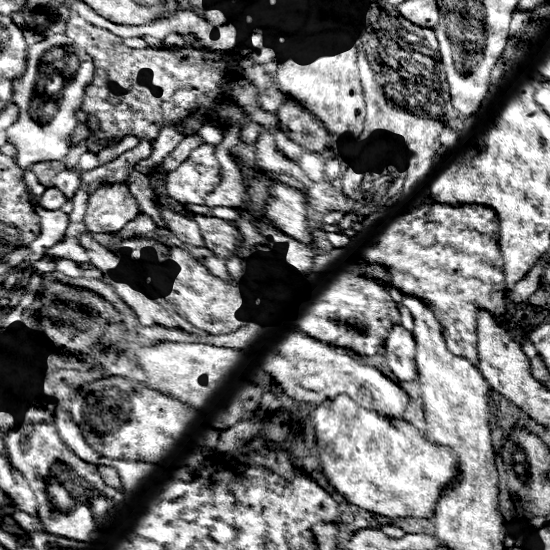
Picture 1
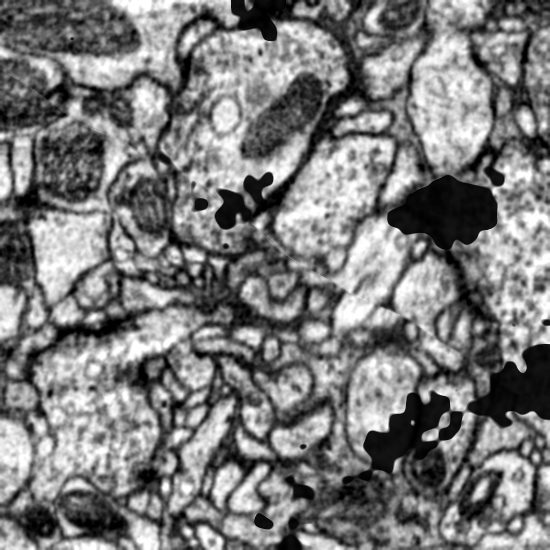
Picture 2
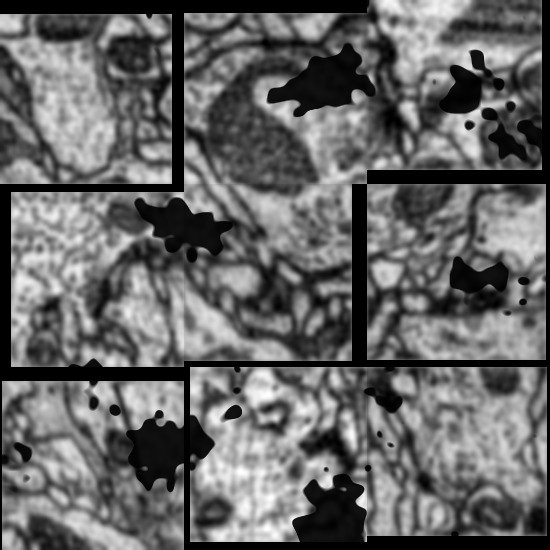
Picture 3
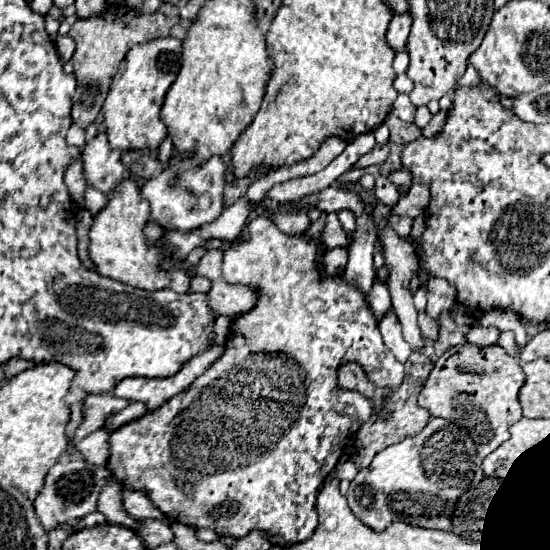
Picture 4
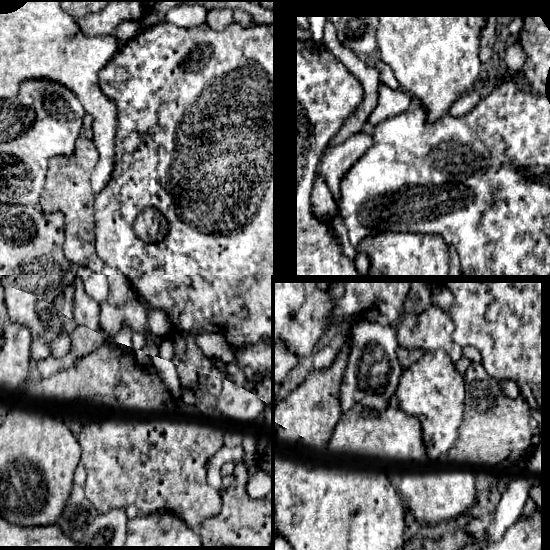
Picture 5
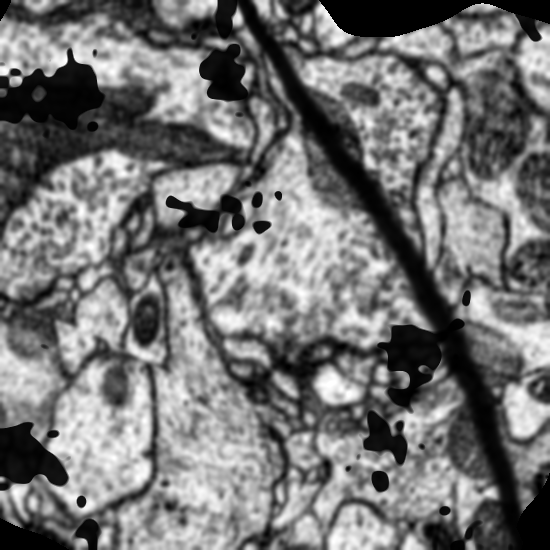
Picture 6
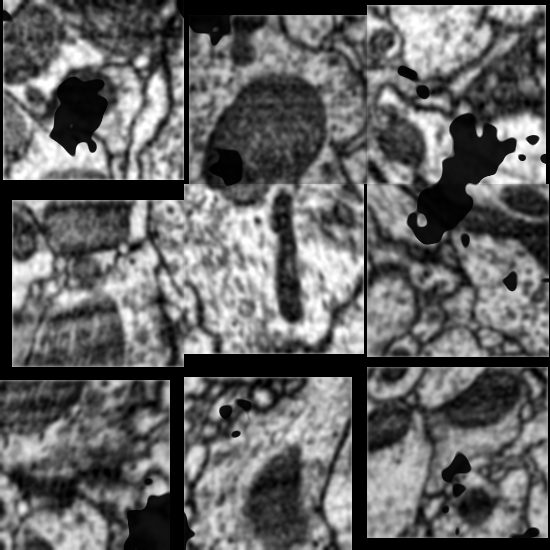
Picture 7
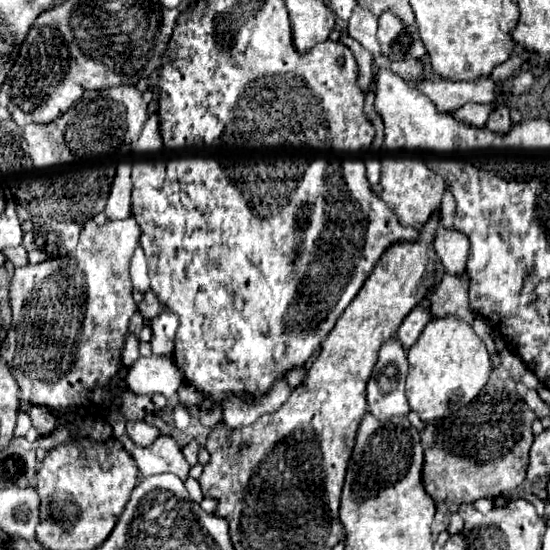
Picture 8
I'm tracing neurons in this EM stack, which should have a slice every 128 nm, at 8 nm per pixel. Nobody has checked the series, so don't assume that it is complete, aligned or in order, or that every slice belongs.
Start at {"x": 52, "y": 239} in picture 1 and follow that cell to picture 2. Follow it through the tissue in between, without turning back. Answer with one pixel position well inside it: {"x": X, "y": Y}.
{"x": 226, "y": 480}

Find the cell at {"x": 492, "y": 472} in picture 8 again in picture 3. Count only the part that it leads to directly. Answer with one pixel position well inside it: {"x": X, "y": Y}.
{"x": 50, "y": 412}

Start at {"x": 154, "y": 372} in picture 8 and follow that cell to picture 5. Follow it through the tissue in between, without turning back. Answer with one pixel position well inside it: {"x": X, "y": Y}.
{"x": 240, "y": 400}

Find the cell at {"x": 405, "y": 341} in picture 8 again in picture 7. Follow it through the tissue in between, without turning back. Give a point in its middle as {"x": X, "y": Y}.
{"x": 429, "y": 326}

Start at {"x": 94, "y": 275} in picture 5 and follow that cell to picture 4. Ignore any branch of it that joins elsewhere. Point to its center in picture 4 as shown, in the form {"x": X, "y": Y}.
{"x": 398, "y": 256}

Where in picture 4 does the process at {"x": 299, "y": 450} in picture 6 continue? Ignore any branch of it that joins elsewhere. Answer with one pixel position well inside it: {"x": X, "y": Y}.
{"x": 449, "y": 14}

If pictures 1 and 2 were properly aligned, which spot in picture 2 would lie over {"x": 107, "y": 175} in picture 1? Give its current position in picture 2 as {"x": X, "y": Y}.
{"x": 178, "y": 464}

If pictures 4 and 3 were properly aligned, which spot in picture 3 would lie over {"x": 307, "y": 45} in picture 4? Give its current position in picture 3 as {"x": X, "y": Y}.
{"x": 221, "y": 499}

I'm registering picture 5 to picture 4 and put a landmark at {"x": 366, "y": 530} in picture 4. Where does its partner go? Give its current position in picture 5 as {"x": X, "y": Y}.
{"x": 51, "y": 94}

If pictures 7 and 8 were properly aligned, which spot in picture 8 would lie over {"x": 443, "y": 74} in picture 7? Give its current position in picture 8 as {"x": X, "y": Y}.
{"x": 468, "y": 85}

